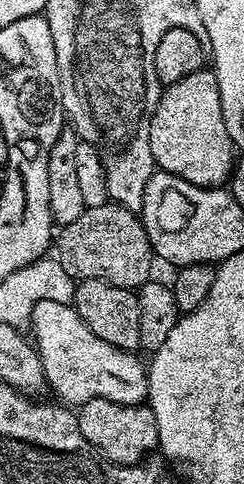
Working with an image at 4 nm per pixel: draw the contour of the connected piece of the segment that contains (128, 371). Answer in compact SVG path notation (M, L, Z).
M39 300L33 309L32 326L32 337L43 364L48 389L53 389L62 403L80 404L92 398L102 398L115 404L140 406L148 399L149 371L146 363L140 362L132 350L115 348L115 344L99 340L99 336L83 324L69 302Z

